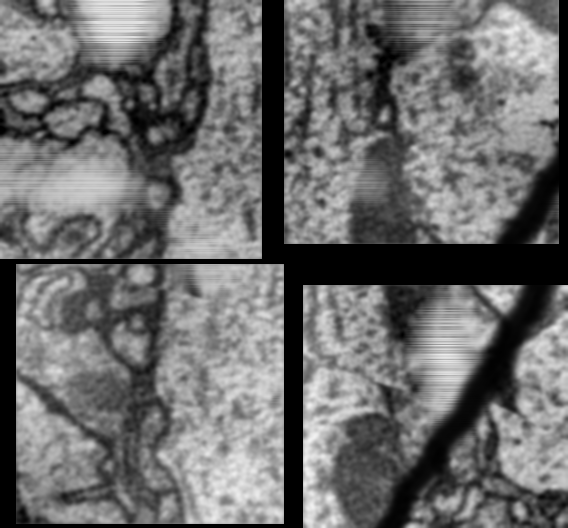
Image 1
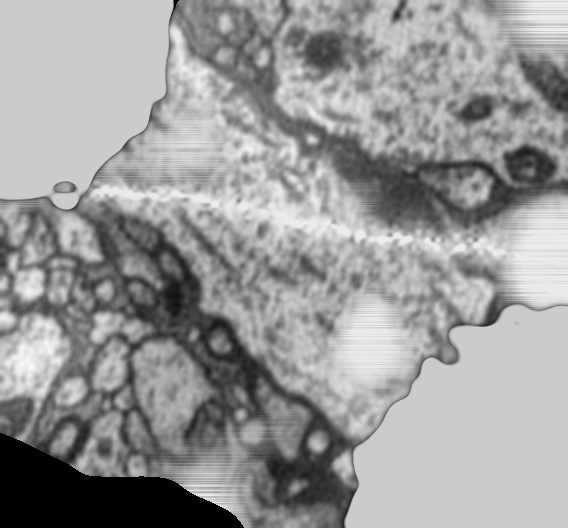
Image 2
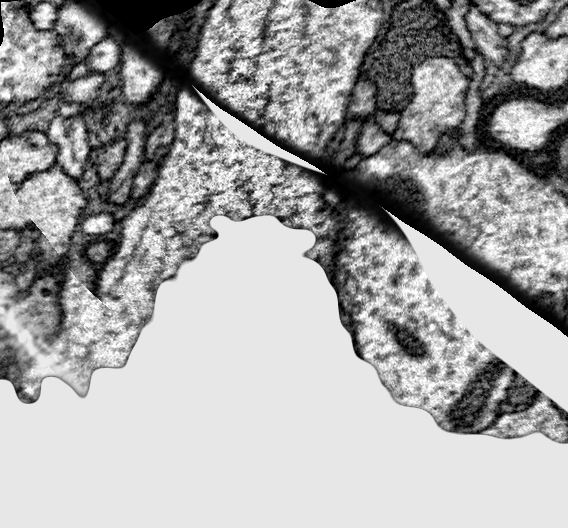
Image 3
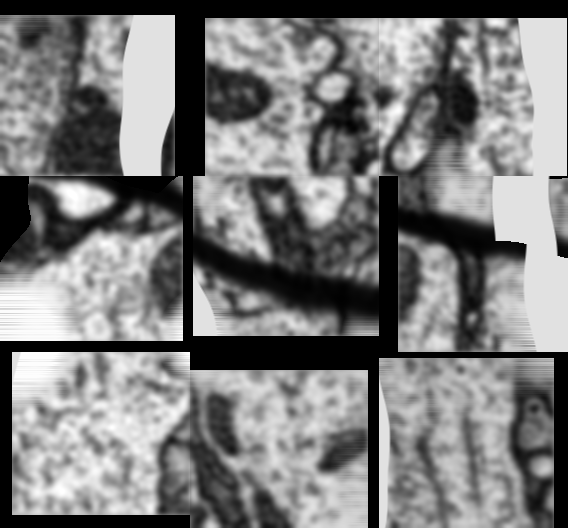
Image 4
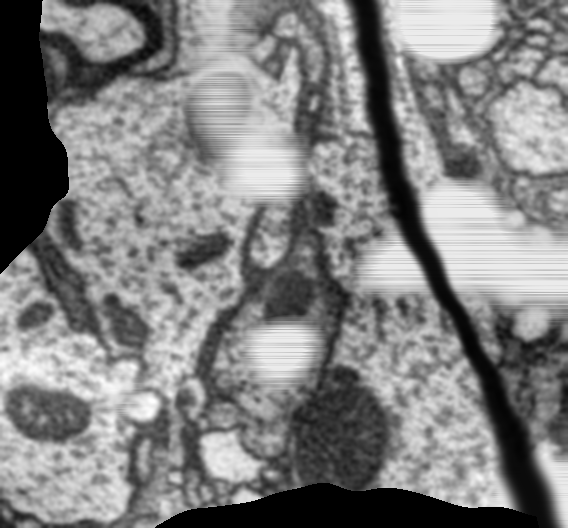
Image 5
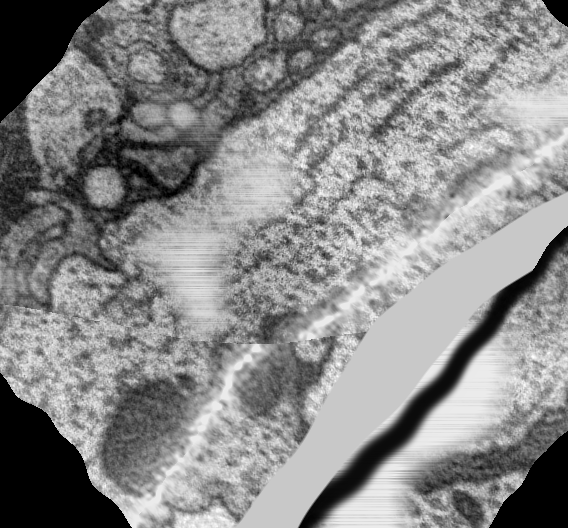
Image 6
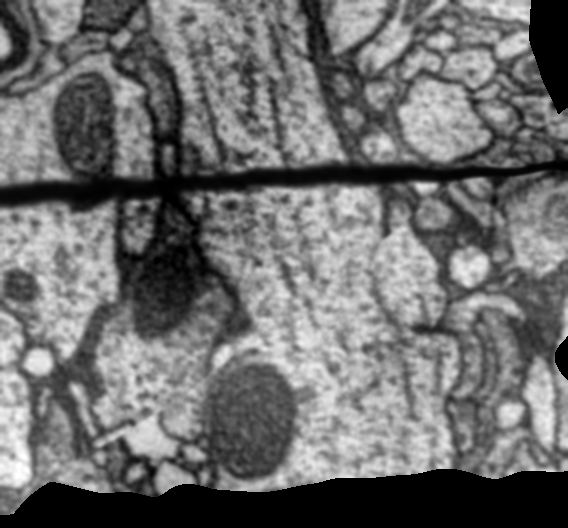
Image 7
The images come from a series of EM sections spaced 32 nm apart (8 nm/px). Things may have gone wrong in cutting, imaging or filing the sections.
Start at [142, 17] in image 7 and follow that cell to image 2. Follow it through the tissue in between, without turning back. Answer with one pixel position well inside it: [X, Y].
[224, 58]

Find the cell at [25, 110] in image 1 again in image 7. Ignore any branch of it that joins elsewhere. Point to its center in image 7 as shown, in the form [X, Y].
[522, 42]

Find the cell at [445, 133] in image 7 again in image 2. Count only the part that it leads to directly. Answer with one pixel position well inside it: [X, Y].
[169, 385]

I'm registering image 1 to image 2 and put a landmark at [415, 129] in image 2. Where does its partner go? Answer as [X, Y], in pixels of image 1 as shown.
[453, 200]

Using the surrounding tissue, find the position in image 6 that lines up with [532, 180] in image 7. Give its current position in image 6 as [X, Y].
[107, 76]

